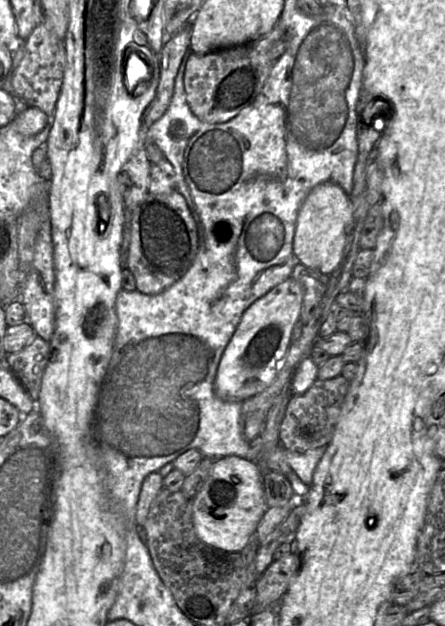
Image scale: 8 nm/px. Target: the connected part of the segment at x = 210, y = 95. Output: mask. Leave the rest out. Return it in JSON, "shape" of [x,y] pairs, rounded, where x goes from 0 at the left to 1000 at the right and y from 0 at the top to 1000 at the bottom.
{"shape":[[[618,43],[596,58],[548,72],[458,88],[431,85],[416,105],[413,141],[431,181],[463,196],[501,196],[562,168],[587,147],[604,118],[643,80],[643,50]]]}

